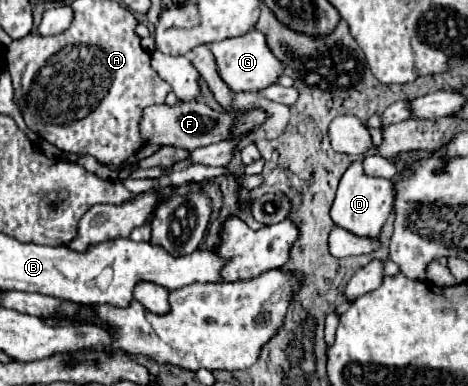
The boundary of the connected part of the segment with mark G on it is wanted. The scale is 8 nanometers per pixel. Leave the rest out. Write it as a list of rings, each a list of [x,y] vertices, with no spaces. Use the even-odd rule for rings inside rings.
[[[248,31],[246,35],[234,37],[234,39],[224,39],[218,43],[212,43],[210,49],[214,51],[216,63],[218,63],[218,73],[222,75],[224,83],[234,91],[260,91],[272,83],[278,81],[278,77],[284,73],[284,63],[274,57],[270,47],[266,45],[266,35],[262,31]]]

